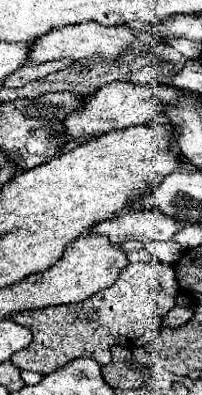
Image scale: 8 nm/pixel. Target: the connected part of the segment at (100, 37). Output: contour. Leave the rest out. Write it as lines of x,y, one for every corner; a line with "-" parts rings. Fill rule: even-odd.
87,22
87,24
73,24
73,26
61,26
53,28
47,34
39,36
33,42
33,48
29,52
29,58
25,64
43,64
47,60
59,60
59,58
91,58
91,56
103,56
109,60
119,60
121,62
121,50
131,46
135,42
135,34
131,30
119,30
119,26
101,26
97,22

